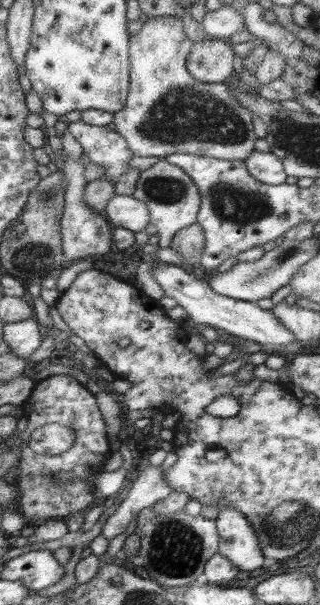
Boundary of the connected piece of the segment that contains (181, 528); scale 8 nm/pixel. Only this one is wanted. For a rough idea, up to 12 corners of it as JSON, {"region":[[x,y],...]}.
{"region":[[141,509],[140,565],[192,584],[220,544],[213,519]]}

